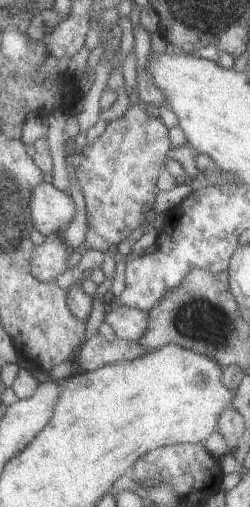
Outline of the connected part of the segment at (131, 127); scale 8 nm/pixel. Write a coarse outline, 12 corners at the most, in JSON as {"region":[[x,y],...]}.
{"region":[[138,102],[76,151],[87,250],[108,252],[152,216],[172,149]]}

